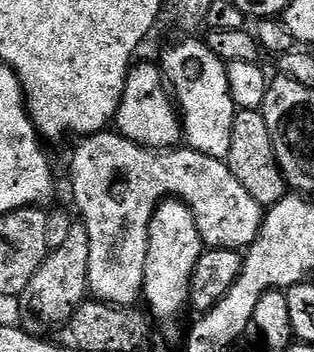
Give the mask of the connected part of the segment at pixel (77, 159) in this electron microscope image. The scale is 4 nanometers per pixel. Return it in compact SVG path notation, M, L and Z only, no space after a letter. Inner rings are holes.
M116 131L93 133L77 145L80 146L72 153L72 197L80 212L79 220L90 235L88 292L105 305L132 307L141 300L150 219L165 199L183 201L191 209L205 246L244 251L260 234L265 210L250 196L250 191L238 183L227 160L219 161L210 155L202 155L191 147L173 147L167 151L148 149L121 137Z

